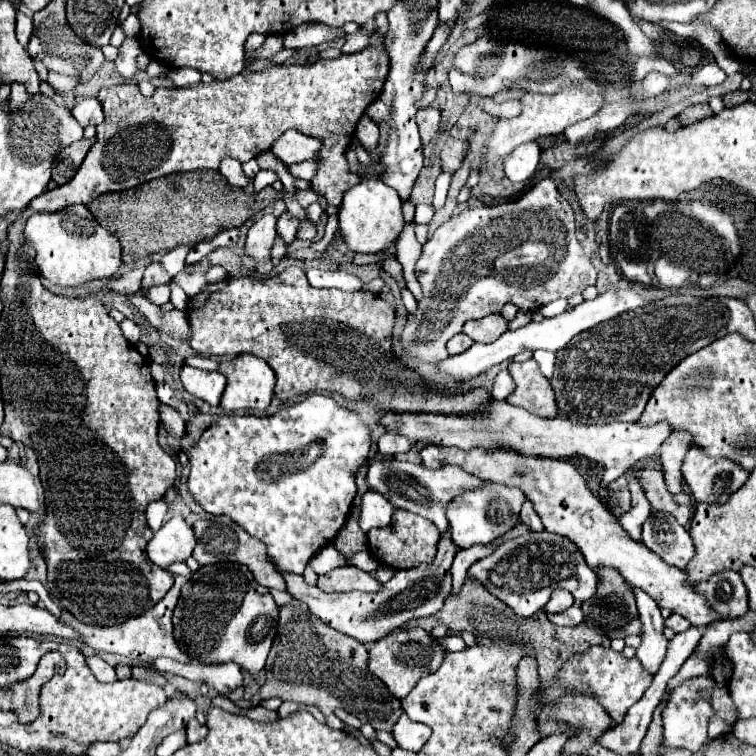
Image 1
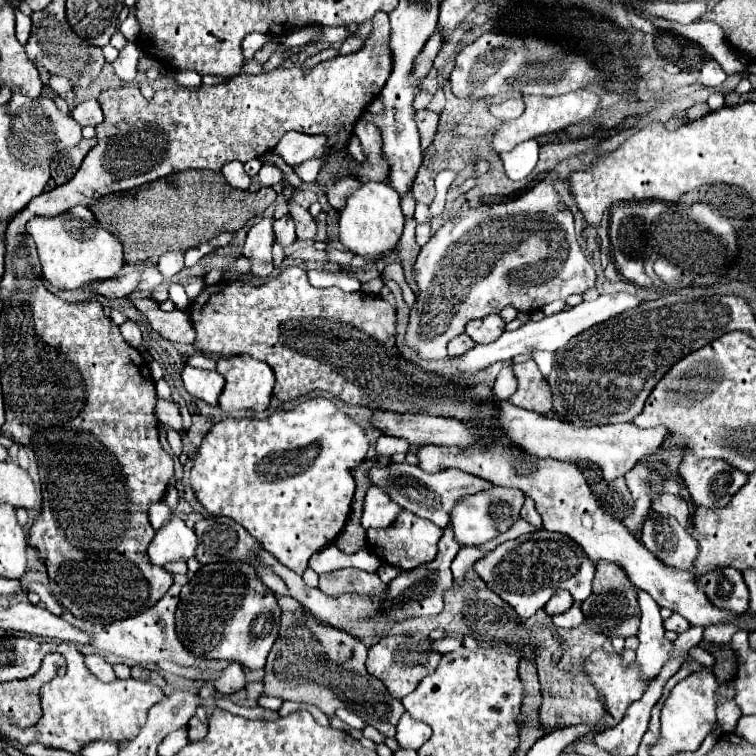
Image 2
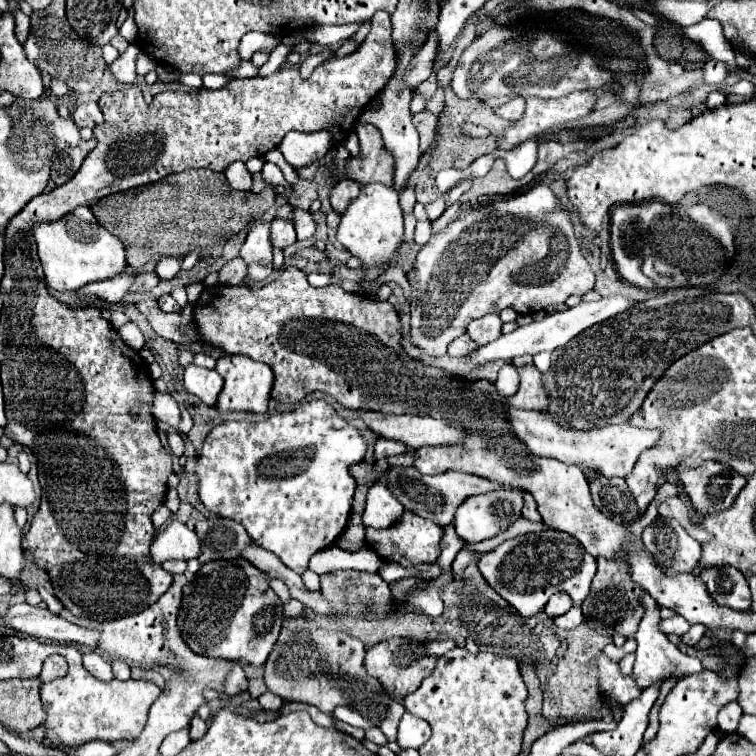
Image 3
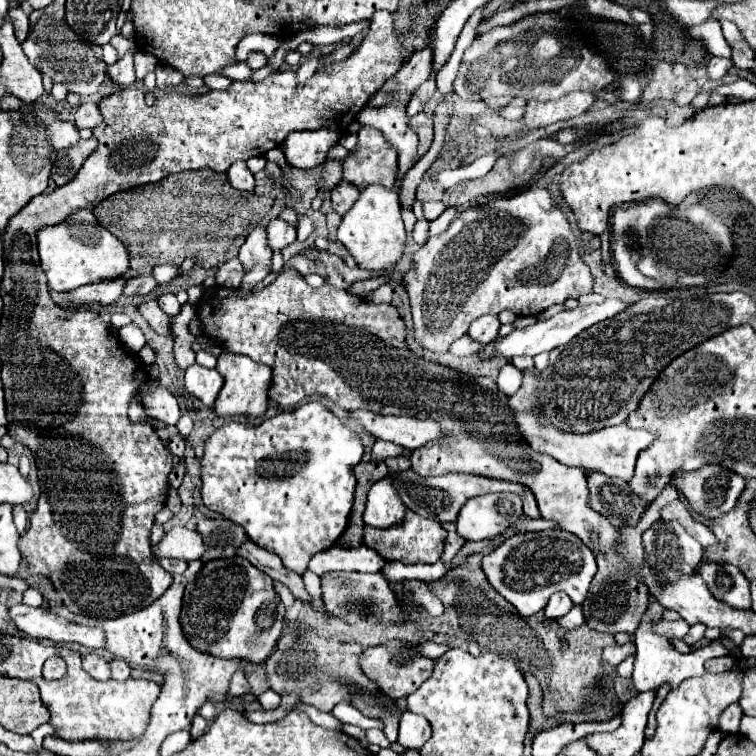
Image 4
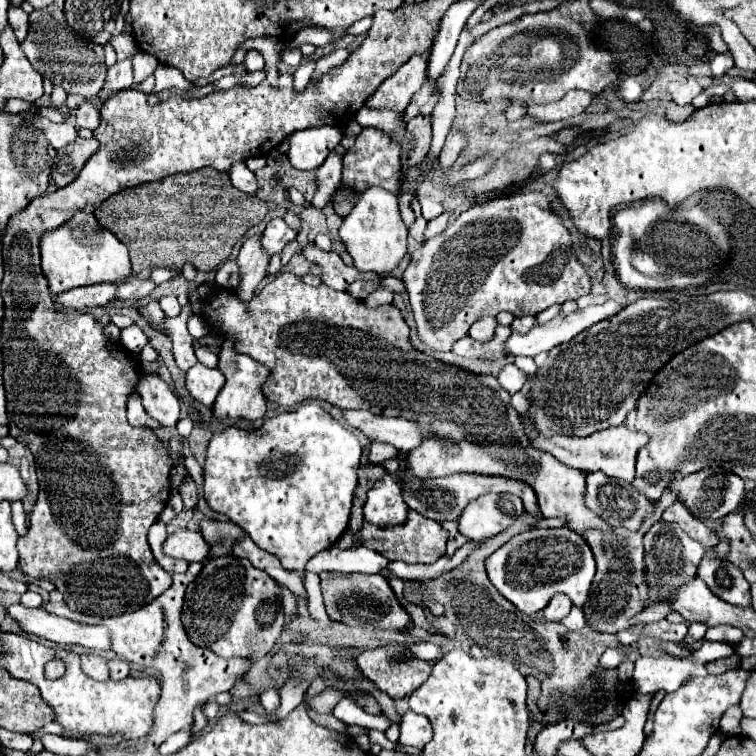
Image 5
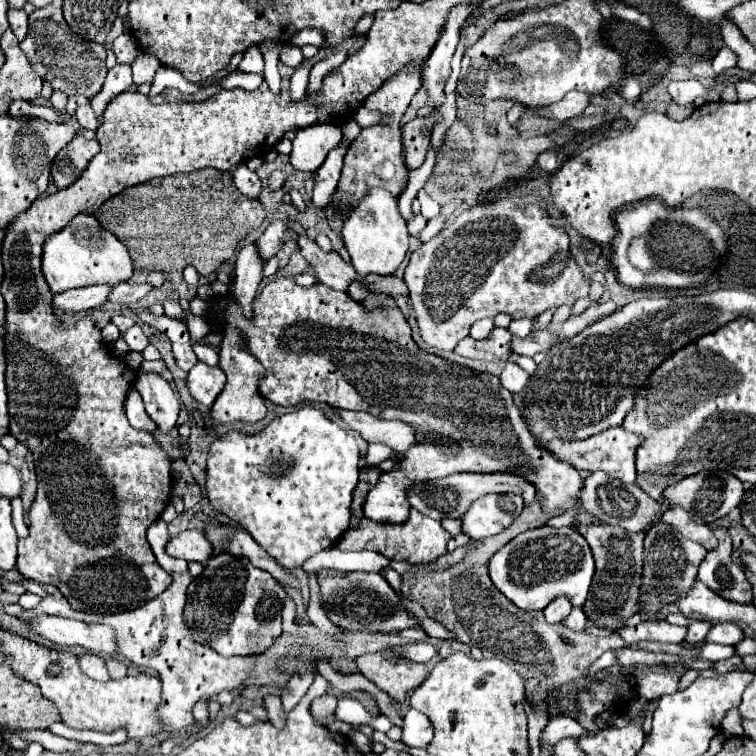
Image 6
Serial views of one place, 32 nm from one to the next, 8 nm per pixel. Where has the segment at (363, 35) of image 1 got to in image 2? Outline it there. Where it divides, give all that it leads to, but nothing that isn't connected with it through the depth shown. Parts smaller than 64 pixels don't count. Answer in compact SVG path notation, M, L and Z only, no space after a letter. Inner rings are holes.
M350 34L350 36L344 40L344 44L342 44L342 48L340 48L340 54L358 52L364 44L366 44L366 38L362 38L362 36L358 36L358 34Z

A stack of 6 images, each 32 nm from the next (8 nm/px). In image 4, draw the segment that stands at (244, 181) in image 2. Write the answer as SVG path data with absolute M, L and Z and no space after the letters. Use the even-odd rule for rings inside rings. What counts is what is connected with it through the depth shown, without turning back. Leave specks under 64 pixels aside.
M234 162L228 168L228 180L232 184L232 188L236 190L244 190L244 192L252 192L254 188L254 176L252 172L246 168L246 162Z

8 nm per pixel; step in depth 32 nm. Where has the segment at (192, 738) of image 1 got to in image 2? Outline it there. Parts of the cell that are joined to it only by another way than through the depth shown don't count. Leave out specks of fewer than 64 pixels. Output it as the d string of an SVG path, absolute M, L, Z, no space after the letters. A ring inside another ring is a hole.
M196 716L190 720L190 724L188 724L188 740L190 742L198 742L198 740L202 740L204 736L206 736L206 732L208 732L208 728L206 728L206 724L202 724Z

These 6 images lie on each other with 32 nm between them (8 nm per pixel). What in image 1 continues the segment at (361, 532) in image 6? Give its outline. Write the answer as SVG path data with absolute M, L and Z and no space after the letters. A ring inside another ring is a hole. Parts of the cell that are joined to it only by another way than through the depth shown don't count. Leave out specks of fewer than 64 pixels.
M396 510L390 526L374 528L372 532L368 532L368 550L380 564L396 570L406 570L422 562L430 564L436 558L438 540L440 540L440 532L430 520L408 510Z

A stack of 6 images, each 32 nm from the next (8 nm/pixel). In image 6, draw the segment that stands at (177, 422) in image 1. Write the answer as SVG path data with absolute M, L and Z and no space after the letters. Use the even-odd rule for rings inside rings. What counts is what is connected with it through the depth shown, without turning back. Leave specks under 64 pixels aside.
M140 372L136 378L134 388L140 392L148 416L158 424L162 430L170 430L176 426L180 402L172 392L170 384L160 374L146 374Z

